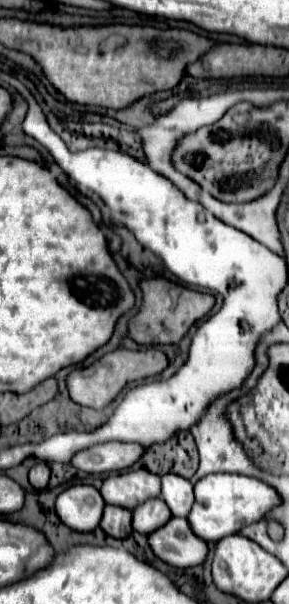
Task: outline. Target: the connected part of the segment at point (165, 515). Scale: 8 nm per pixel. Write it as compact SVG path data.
M154 497L148 499L144 503L140 503L134 511L132 511L132 527L134 531L146 535L152 529L156 531L158 527L162 527L162 523L166 523L166 519L170 519L170 509L166 507L166 503L162 503L162 499Z

